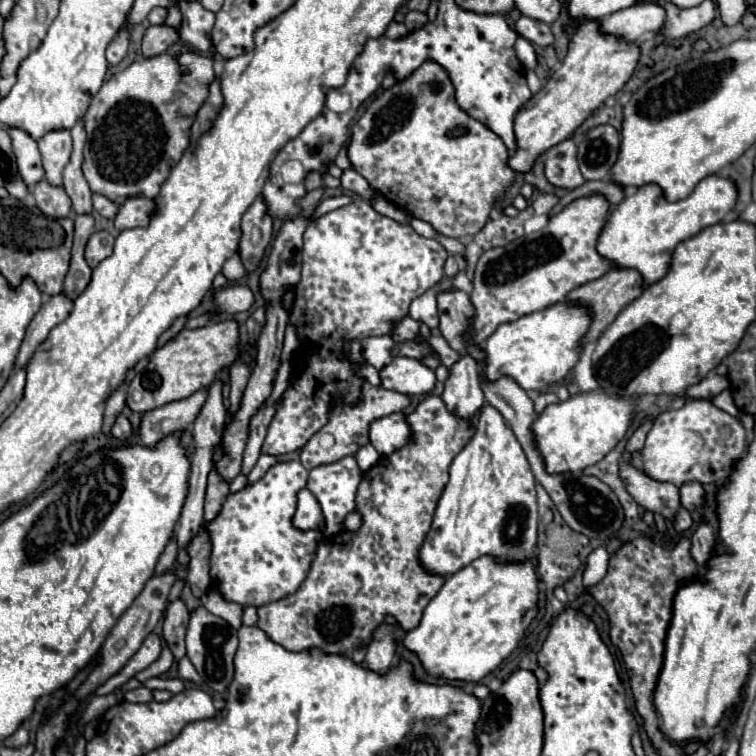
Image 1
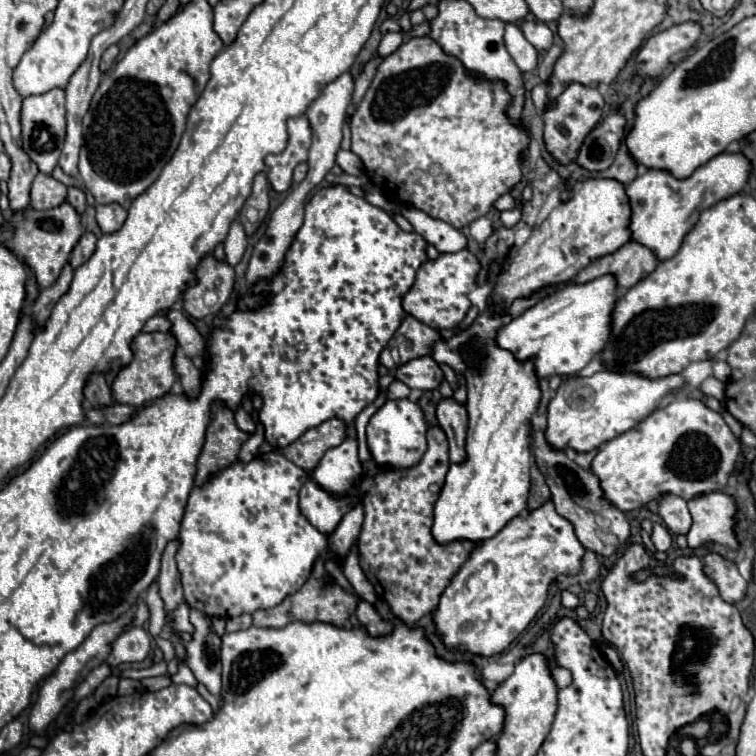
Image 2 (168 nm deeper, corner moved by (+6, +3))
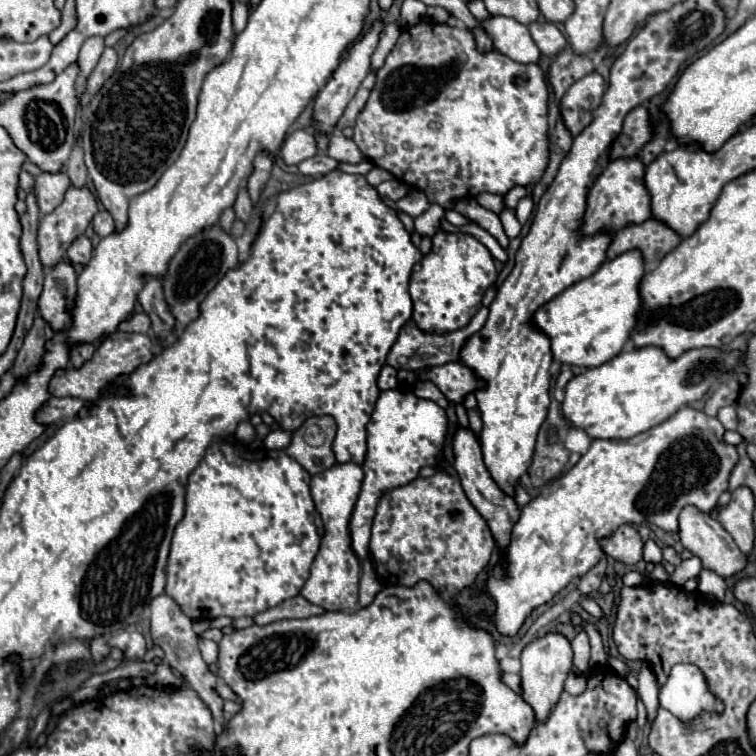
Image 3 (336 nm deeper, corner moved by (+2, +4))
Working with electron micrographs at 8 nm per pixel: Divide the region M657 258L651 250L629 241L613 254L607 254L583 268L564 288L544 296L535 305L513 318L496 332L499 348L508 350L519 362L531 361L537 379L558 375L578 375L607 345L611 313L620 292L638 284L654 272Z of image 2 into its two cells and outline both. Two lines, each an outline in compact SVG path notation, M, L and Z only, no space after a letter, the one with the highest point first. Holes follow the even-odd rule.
M629 241L615 253L591 262L590 266L578 272L572 283L587 284L597 278L611 275L615 277L619 292L624 292L643 278L647 278L651 272L654 272L657 264L659 261L651 250L637 242Z
M611 275L597 278L587 284L564 285L564 288L544 296L535 305L529 307L516 318L513 318L496 332L495 342L499 348L508 350L519 362L531 361L537 379L558 375L569 377L578 375L607 345L611 329L611 313L616 306L620 292L615 277Z

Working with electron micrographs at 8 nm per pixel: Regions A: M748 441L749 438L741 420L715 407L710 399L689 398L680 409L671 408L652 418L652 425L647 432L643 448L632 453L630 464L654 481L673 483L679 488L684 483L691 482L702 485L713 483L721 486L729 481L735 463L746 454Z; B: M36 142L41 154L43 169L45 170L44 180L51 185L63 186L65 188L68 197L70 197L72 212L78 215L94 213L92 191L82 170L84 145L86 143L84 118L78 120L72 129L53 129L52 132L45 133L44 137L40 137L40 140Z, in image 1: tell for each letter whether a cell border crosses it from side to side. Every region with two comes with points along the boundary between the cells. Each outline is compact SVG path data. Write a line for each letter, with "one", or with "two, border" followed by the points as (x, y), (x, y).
A: one
B: two, border (70, 129), (72, 149), (68, 163), (62, 171), (62, 185)

